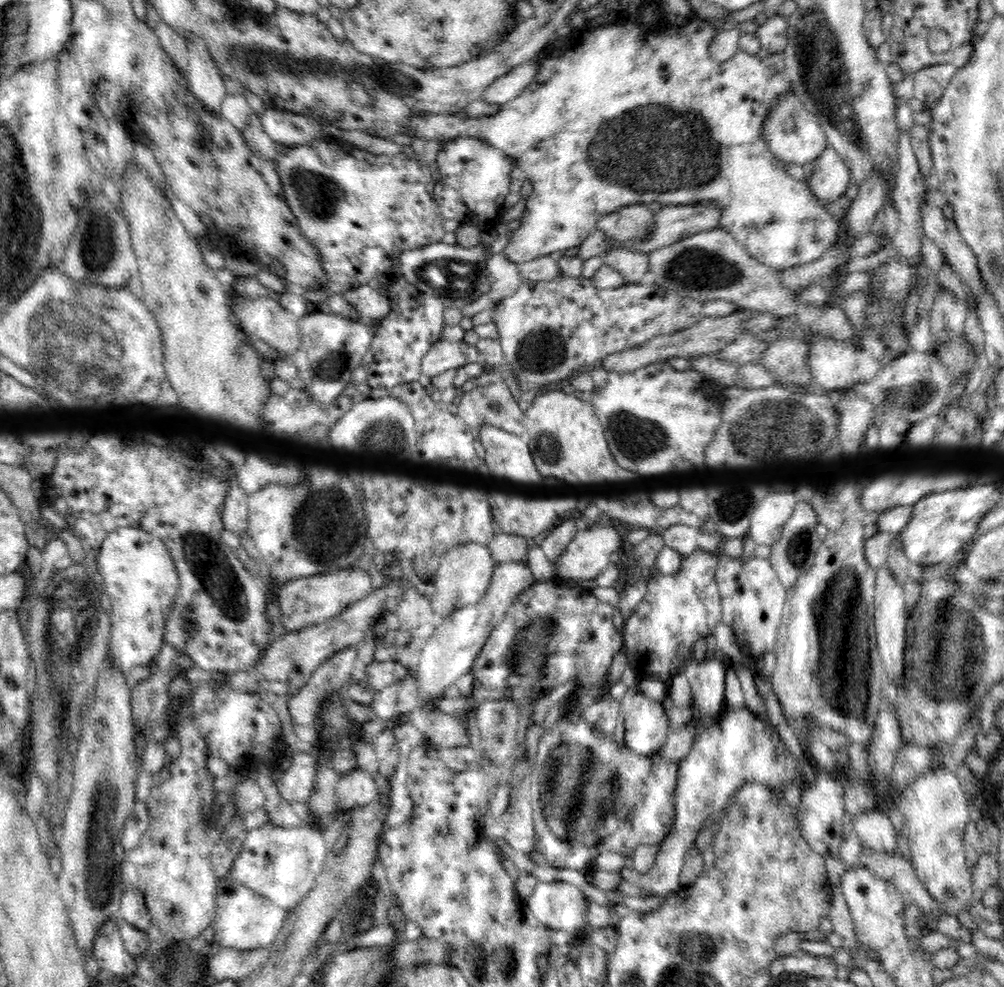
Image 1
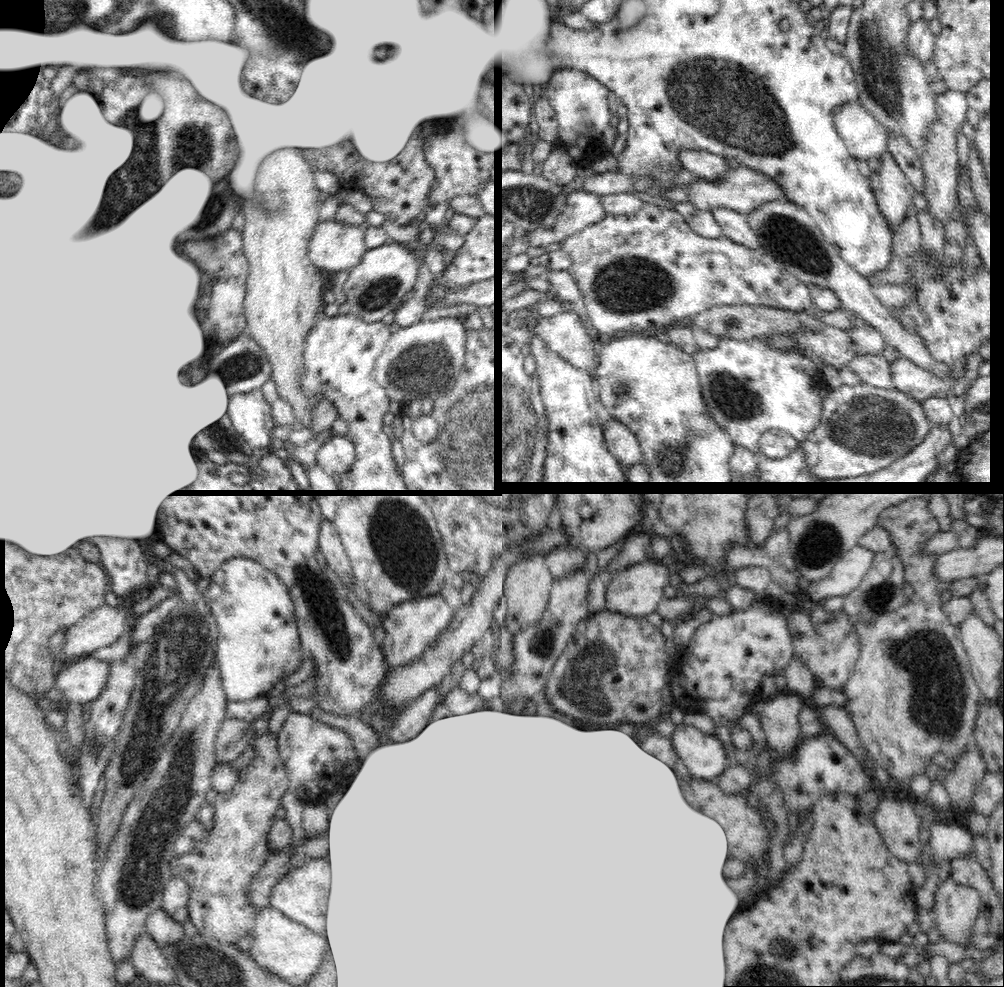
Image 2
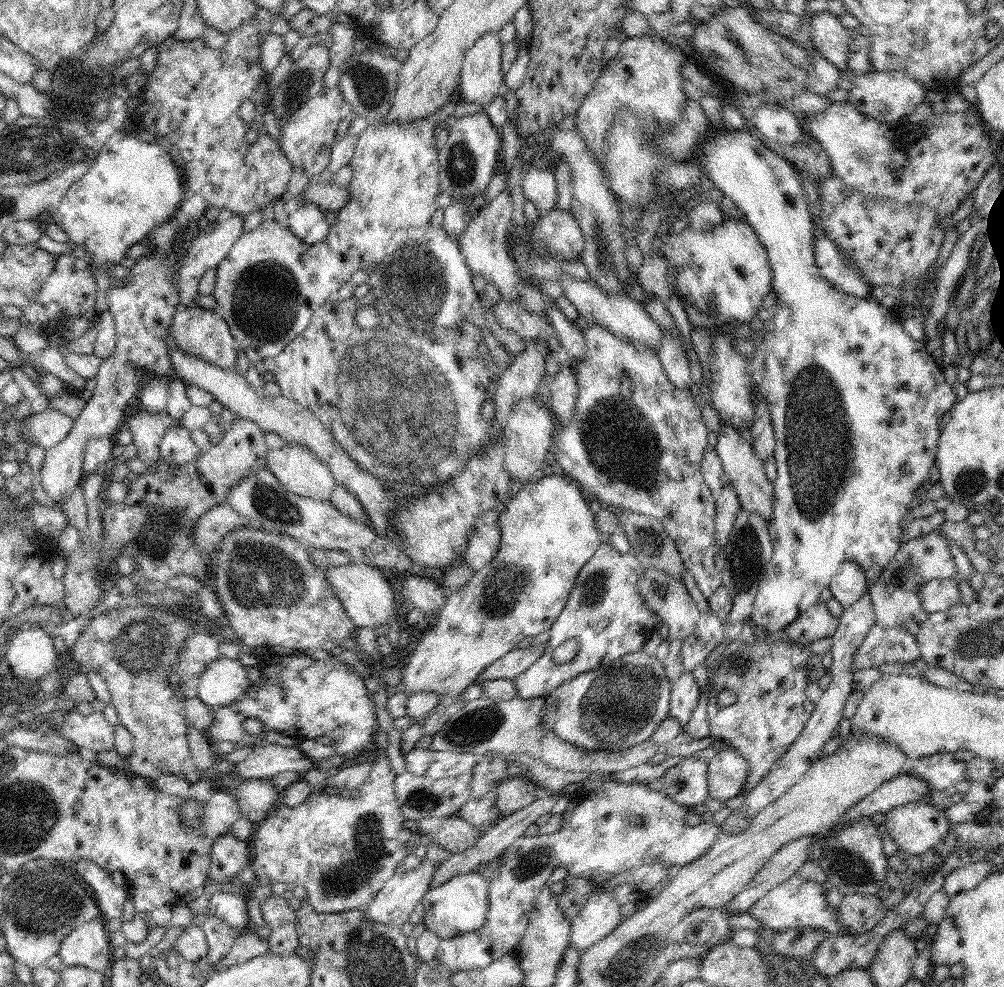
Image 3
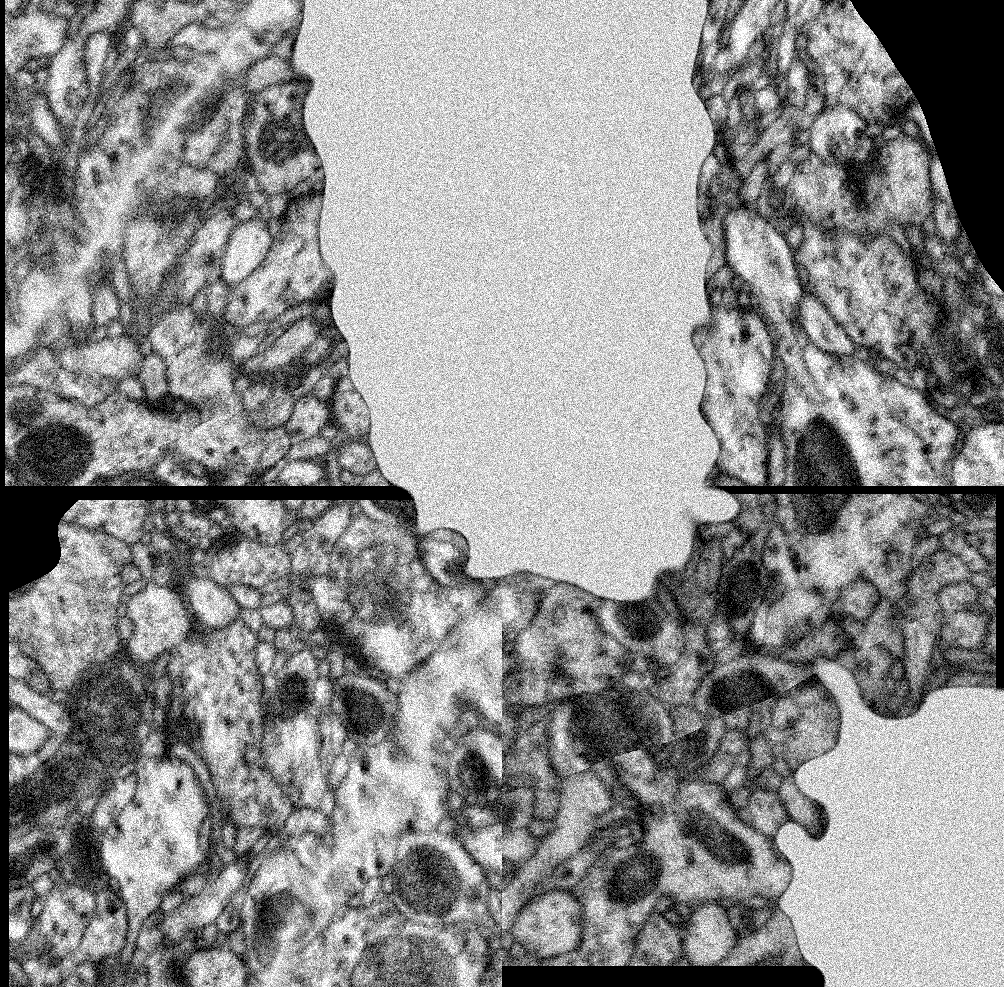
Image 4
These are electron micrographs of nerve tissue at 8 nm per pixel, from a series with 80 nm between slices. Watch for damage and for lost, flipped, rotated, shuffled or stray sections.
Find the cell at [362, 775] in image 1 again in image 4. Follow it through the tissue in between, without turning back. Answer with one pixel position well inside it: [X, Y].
[36, 32]

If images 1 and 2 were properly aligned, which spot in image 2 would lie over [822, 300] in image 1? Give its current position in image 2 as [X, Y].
[902, 317]

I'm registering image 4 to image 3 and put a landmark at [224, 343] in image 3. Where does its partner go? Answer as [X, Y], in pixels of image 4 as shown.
[241, 977]

